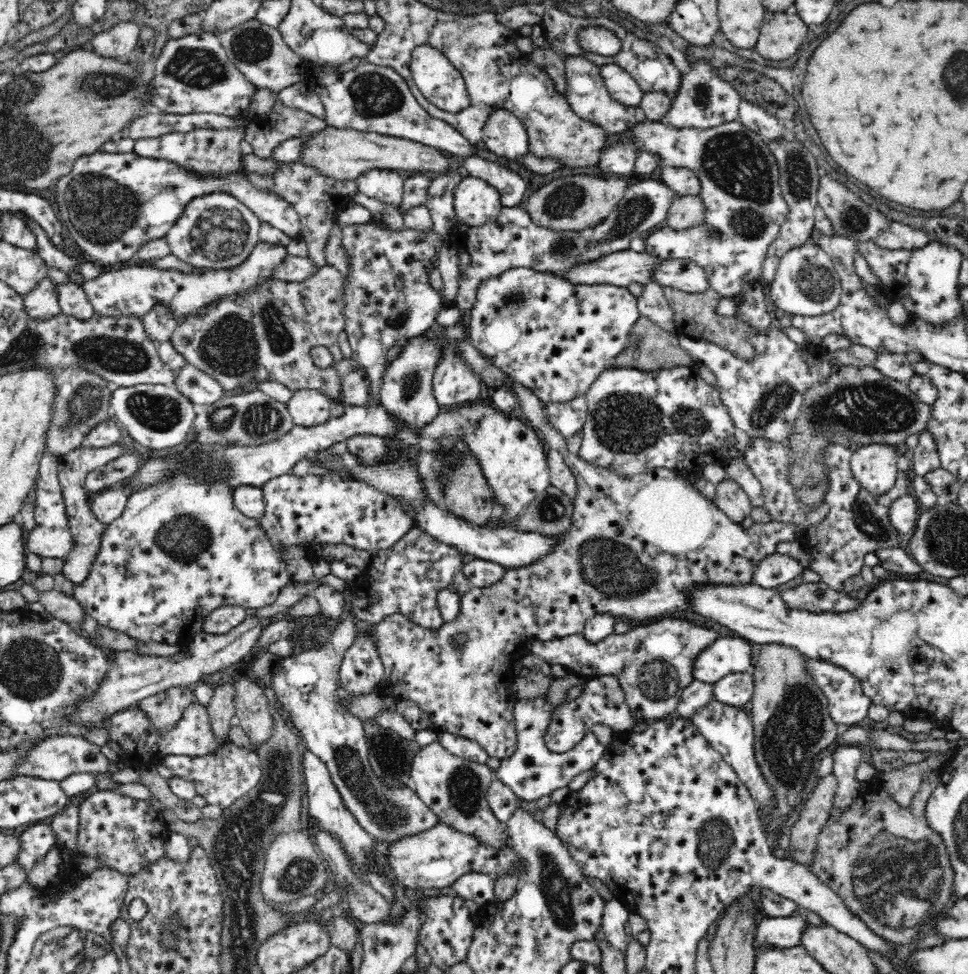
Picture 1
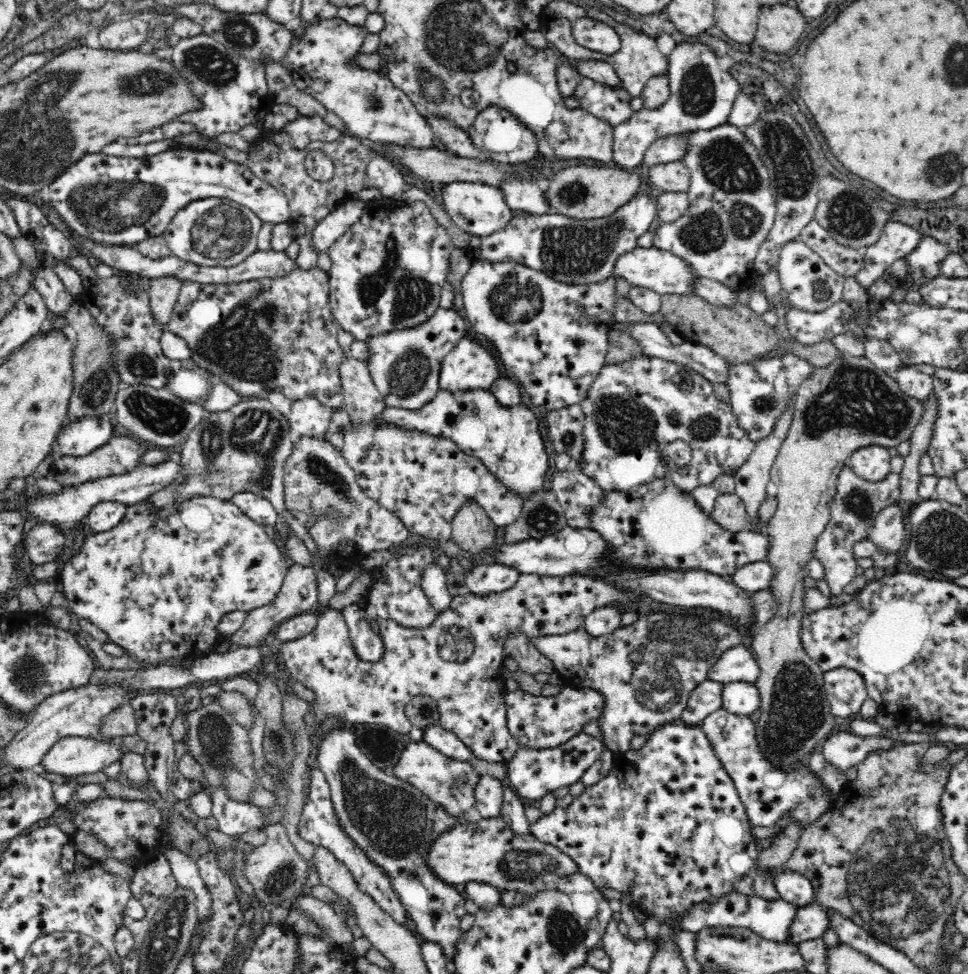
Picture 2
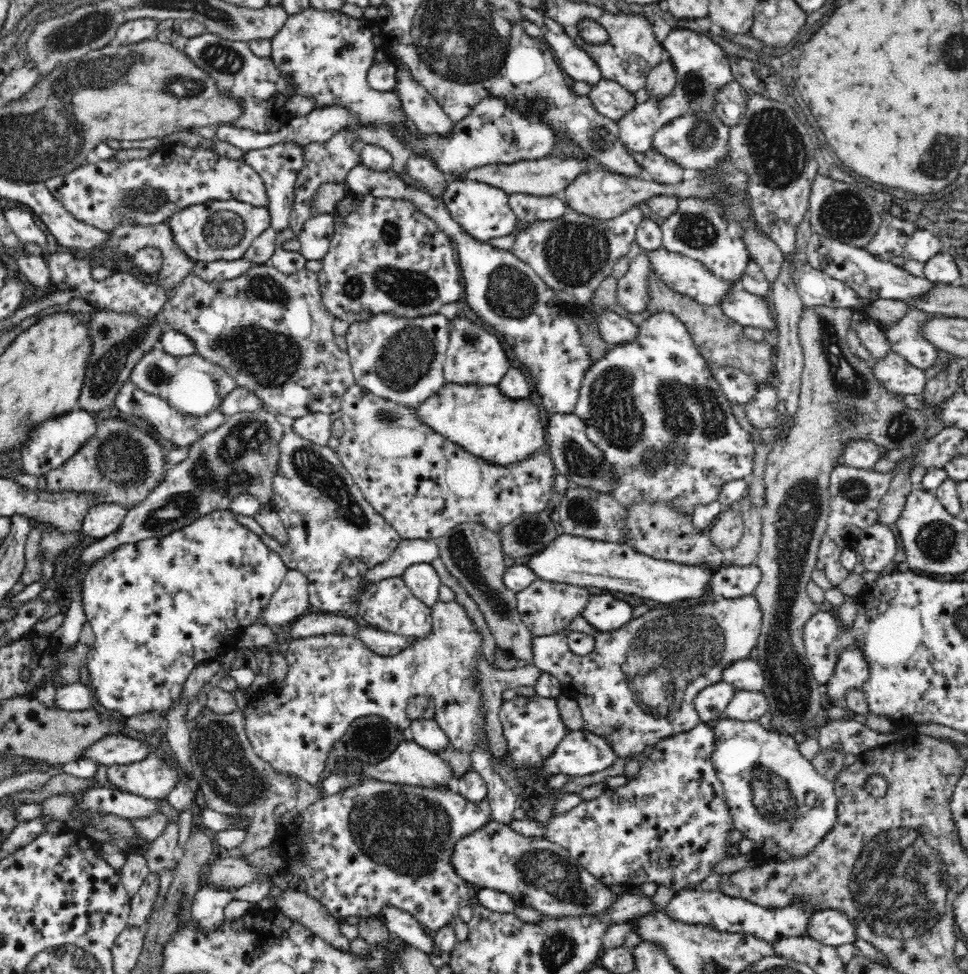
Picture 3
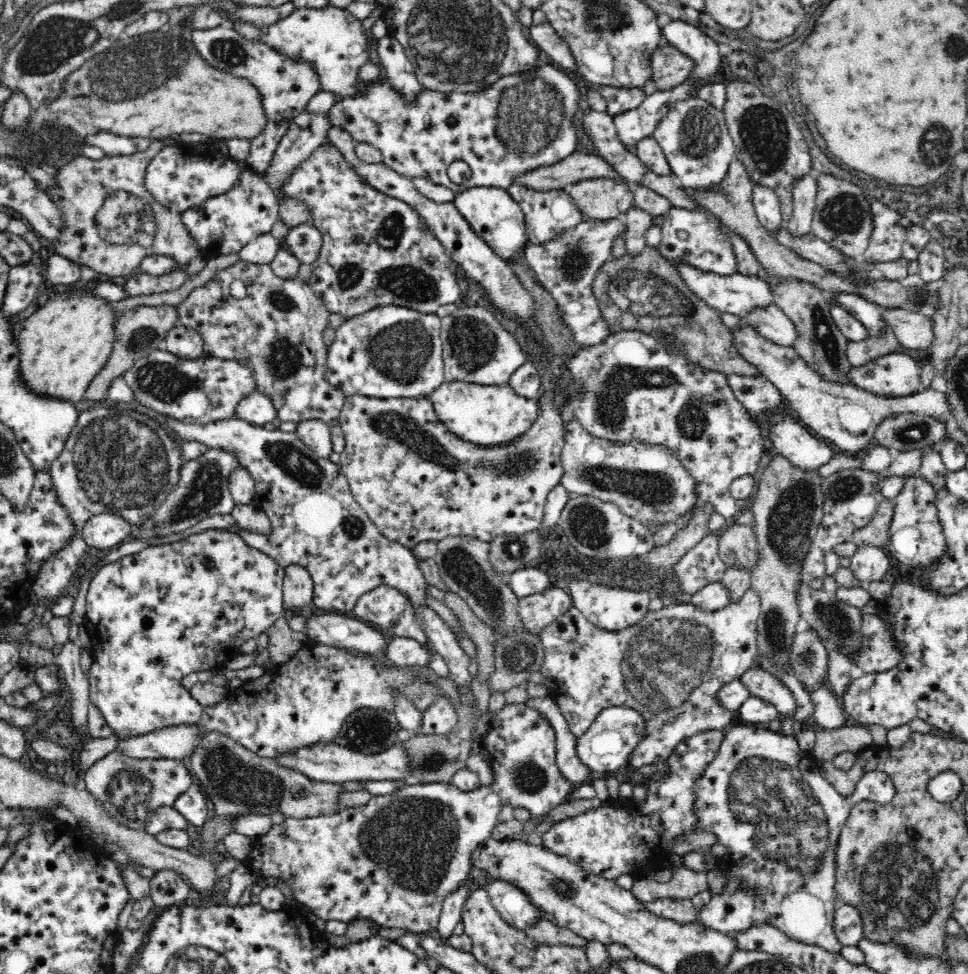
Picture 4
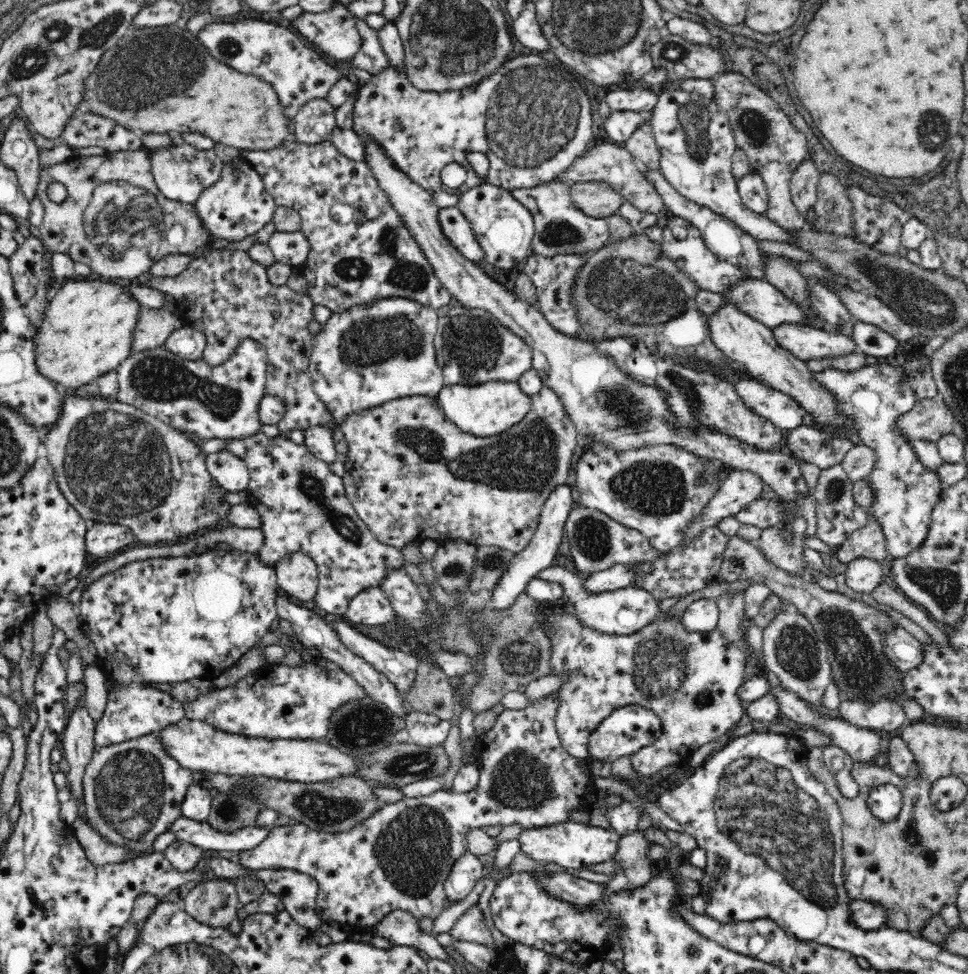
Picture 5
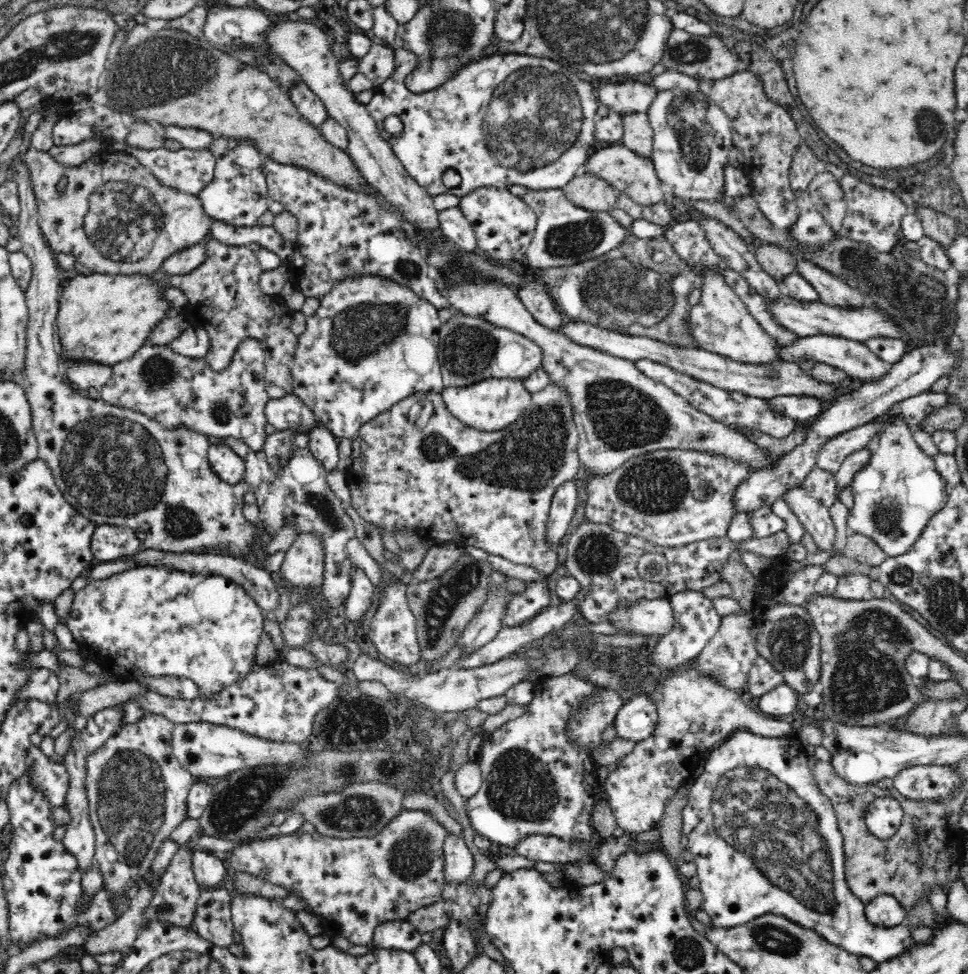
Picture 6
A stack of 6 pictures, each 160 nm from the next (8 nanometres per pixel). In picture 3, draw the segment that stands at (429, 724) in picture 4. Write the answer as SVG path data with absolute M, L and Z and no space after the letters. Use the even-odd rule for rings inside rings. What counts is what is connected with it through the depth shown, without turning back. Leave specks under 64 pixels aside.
M455 601L451 602L436 602L431 608L431 616L433 619L433 629L431 633L423 639L412 640L410 647L405 648L402 652L395 654L394 656L380 656L373 650L370 650L360 639L348 635L322 635L313 636L308 638L296 638L291 639L288 648L285 650L285 659L288 663L288 671L286 679L282 683L270 682L266 688L259 688L256 690L246 705L246 712L244 712L244 731L246 731L246 737L253 746L254 752L269 762L278 772L284 774L294 774L298 777L302 777L306 782L311 785L316 785L322 778L322 772L326 766L326 760L328 753L330 752L333 744L344 736L348 726L352 720L360 718L362 716L370 716L372 714L381 716L382 718L388 719L390 722L401 726L403 729L408 726L408 719L406 718L406 709L408 708L408 700L412 696L424 695L432 699L434 703L434 717L433 719L438 723L438 727L446 733L448 742L450 745L469 753L478 742L482 742L485 748L488 748L488 739L486 739L486 731L484 731L484 705L482 704L482 693L481 689L472 689L471 679L476 677L477 680L479 673L477 670L477 662L474 661L476 658L483 656L482 653L482 640L476 630L474 624L468 619L468 614L464 612L464 608L457 604Z

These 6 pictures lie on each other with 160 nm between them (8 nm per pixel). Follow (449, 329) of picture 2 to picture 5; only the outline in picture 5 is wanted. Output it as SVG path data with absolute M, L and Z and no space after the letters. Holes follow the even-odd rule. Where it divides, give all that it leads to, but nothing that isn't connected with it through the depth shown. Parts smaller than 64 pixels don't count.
M402 297L380 298L354 304L342 312L333 312L321 329L313 334L308 375L318 399L332 413L332 428L341 428L346 417L388 401L406 397L436 397L445 387L435 353L435 337L439 317L436 309Z

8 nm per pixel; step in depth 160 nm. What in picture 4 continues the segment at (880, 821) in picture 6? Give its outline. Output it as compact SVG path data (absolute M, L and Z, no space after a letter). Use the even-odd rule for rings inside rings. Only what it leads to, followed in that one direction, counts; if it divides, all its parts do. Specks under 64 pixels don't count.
M733 724L723 735L723 741L719 746L718 754L713 758L712 762L702 770L700 778L694 784L694 802L691 806L691 816L694 819L694 827L696 830L710 832L715 837L714 844L722 844L726 847L723 856L718 857L717 870L722 871L722 875L726 877L726 884L722 886L720 892L710 894L710 902L699 908L699 919L708 929L712 929L721 933L728 934L730 932L738 932L738 930L746 930L752 928L754 924L765 922L779 928L786 936L806 943L807 945L816 945L825 948L833 953L838 953L843 944L834 932L834 915L838 907L838 900L836 894L836 847L838 846L838 839L842 832L843 826L846 824L850 812L853 810L857 801L872 801L880 805L892 802L896 789L893 780L888 774L882 771L867 772L860 782L855 786L855 791L851 796L842 796L826 779L820 774L818 764L820 761L814 757L810 758L810 762L802 762L802 768L797 766L790 766L789 764L798 764L802 760L802 752L800 752L799 742L794 736L786 736L781 732L771 731L764 725L753 724Z

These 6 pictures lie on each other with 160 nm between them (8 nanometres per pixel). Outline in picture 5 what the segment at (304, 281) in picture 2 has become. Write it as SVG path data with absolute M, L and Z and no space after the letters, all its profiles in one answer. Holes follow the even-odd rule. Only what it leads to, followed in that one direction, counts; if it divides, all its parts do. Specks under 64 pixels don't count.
M210 247L201 255L195 255L188 268L174 277L152 277L145 284L160 292L171 294L174 299L188 305L194 315L203 318L202 332L207 339L203 359L210 366L218 366L226 362L238 350L239 343L247 337L260 343L267 352L268 379L266 392L283 400L286 407L285 415L276 427L279 434L288 430L309 429L311 426L330 426L332 413L326 409L326 405L318 399L318 395L312 389L312 379L308 375L310 364L310 350L313 344L313 335L306 329L306 323L312 320L312 308L315 302L306 293L296 293L290 287L276 287L268 281L267 268L256 262L248 251L216 249Z

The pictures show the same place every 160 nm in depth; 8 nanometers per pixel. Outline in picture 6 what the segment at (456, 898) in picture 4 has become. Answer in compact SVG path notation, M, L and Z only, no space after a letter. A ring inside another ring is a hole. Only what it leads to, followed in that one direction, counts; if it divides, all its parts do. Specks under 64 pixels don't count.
M446 830L442 851L444 851L445 882L464 882L472 876L474 858L464 839Z

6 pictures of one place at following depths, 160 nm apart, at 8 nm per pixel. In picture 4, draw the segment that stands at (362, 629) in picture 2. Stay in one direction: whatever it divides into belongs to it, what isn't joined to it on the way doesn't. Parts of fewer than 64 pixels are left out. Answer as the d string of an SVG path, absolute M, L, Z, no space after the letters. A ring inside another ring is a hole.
M396 637L388 639L385 655L396 662L398 667L429 667L433 652L427 644L412 638Z

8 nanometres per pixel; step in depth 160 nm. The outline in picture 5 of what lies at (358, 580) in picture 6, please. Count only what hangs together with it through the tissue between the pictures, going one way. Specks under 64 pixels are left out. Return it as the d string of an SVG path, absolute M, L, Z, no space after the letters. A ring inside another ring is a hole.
M368 586L354 596L343 618L364 626L378 626L394 624L396 614L382 589Z

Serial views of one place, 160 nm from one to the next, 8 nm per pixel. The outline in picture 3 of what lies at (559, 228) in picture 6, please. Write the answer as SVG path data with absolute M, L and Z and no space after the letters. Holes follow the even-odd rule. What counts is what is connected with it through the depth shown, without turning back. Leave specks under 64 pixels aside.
M516 194L510 196L509 206L521 226L528 226L538 221L556 220L569 210L564 201L555 195L538 197L532 194Z

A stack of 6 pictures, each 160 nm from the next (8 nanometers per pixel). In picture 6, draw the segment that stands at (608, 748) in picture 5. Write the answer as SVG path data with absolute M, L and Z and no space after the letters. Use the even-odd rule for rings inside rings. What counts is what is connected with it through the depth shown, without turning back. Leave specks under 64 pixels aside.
M640 693L632 697L615 715L617 736L640 742L648 738L657 720L657 706L649 694Z

